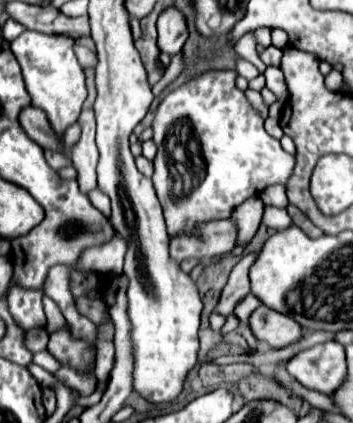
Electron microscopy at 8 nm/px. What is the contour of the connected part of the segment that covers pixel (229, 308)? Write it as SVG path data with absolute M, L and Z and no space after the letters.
M247 254L239 260L239 264L233 268L231 276L229 276L229 282L225 284L223 292L221 292L221 298L219 298L219 304L215 306L215 312L221 314L221 316L229 316L233 312L233 308L237 306L237 302L249 294L249 268L251 264L255 262L255 256L257 254Z

